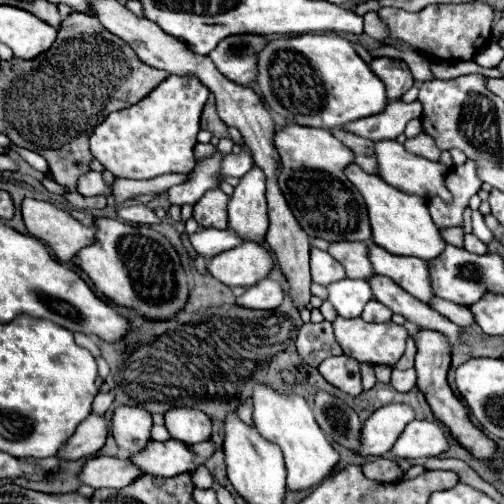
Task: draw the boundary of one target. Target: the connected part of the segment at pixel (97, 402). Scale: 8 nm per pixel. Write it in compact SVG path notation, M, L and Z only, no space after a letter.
M98 392L98 396L94 398L94 404L92 404L92 414L104 416L112 402L114 402L114 394L112 392Z

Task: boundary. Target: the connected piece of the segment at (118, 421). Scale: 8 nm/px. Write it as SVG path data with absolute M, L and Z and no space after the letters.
M118 406L112 416L112 436L126 454L140 452L150 440L152 414L136 406Z

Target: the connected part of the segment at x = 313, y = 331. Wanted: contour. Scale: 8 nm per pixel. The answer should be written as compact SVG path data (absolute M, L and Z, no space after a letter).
M304 324L298 334L298 354L312 368L318 368L330 356L340 356L342 348L334 338L332 324Z

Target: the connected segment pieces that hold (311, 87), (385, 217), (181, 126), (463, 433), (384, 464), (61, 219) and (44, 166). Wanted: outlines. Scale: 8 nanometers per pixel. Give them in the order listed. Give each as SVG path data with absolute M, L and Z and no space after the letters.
M336 32L326 34L300 34L296 38L274 38L270 40L258 56L258 86L262 90L264 102L270 110L284 116L288 122L318 128L336 128L352 120L372 116L380 112L386 104L384 84L370 72L370 66L360 62L352 42Z
M350 164L346 168L346 178L360 190L364 196L368 216L370 216L370 228L372 228L372 238L378 246L392 254L400 256L416 256L422 260L432 260L436 258L446 242L442 240L434 220L428 214L426 200L420 196L410 196L406 192L400 192L398 188L392 188L390 184L384 184L380 176L376 174L366 174L360 166Z
M169 75L138 104L112 112L90 136L90 150L116 178L150 180L170 172L192 172L194 146L200 132L200 116L208 100L208 88L197 78Z
M420 330L414 336L418 354L416 354L416 372L418 372L418 388L424 392L434 416L446 426L450 428L452 436L468 450L472 452L476 458L490 458L496 452L496 444L494 440L490 440L482 430L478 430L470 418L468 418L468 410L464 408L464 404L454 396L450 384L448 384L448 370L452 364L452 346L448 336L440 334L440 332L432 332L432 330Z
M376 458L376 460L368 460L366 464L362 464L364 474L370 480L376 482L396 482L404 476L404 470L398 466L398 462L390 460L390 458Z
M24 198L22 202L22 218L26 224L26 230L30 236L34 236L36 240L42 240L42 244L46 244L50 248L50 252L60 260L60 262L68 262L72 260L80 248L90 246L94 242L94 230L88 226L82 226L78 220L74 220L68 212L56 208L50 202L44 200L36 200L36 198Z
M20 150L20 156L32 166L32 168L36 168L36 170L40 170L40 172L48 172L48 162L40 156L40 154L36 154L36 152L30 152L30 150Z

